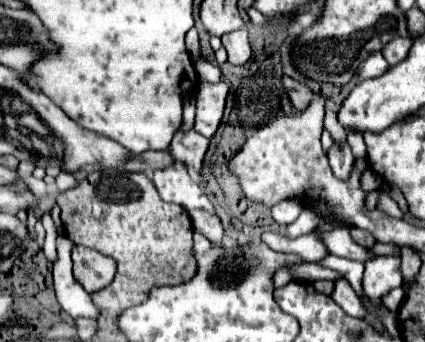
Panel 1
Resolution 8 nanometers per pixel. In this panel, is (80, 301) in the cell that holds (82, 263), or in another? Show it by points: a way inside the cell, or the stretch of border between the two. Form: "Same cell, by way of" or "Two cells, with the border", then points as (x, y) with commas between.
Two cells, with the border (74, 247), (71, 251), (73, 275), (83, 286), (83, 289), (91, 294)

